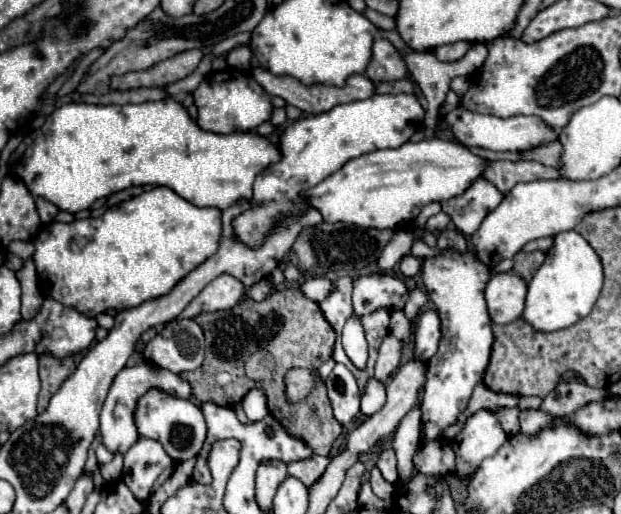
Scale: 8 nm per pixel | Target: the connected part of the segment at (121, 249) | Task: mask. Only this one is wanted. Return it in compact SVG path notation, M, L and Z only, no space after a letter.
M153 187L151 191L145 191L145 193L129 199L129 201L123 201L123 203L111 207L109 211L105 211L97 219L79 219L73 223L47 223L35 233L35 237L31 241L35 245L33 261L37 267L37 277L39 277L43 295L53 297L55 301L61 301L65 307L73 307L87 317L95 317L99 313L105 313L107 309L121 311L121 309L137 307L143 301L149 301L149 299L155 299L155 297L169 293L169 289L173 289L173 285L177 285L177 281L181 281L181 277L185 277L185 273L191 273L197 265L201 265L201 261L209 259L217 251L219 239L221 239L221 211L217 207L195 207L193 203L189 203L189 201L181 199L177 193L173 193L169 187Z

